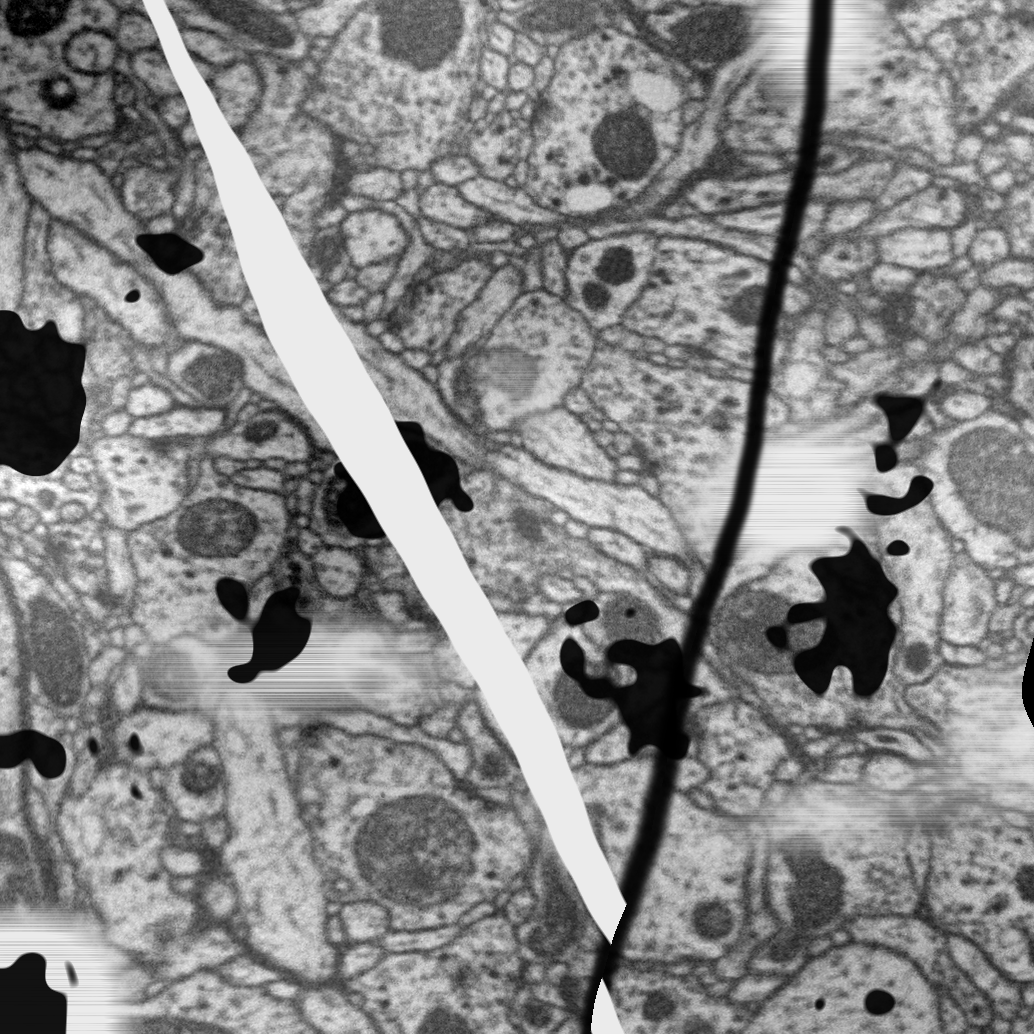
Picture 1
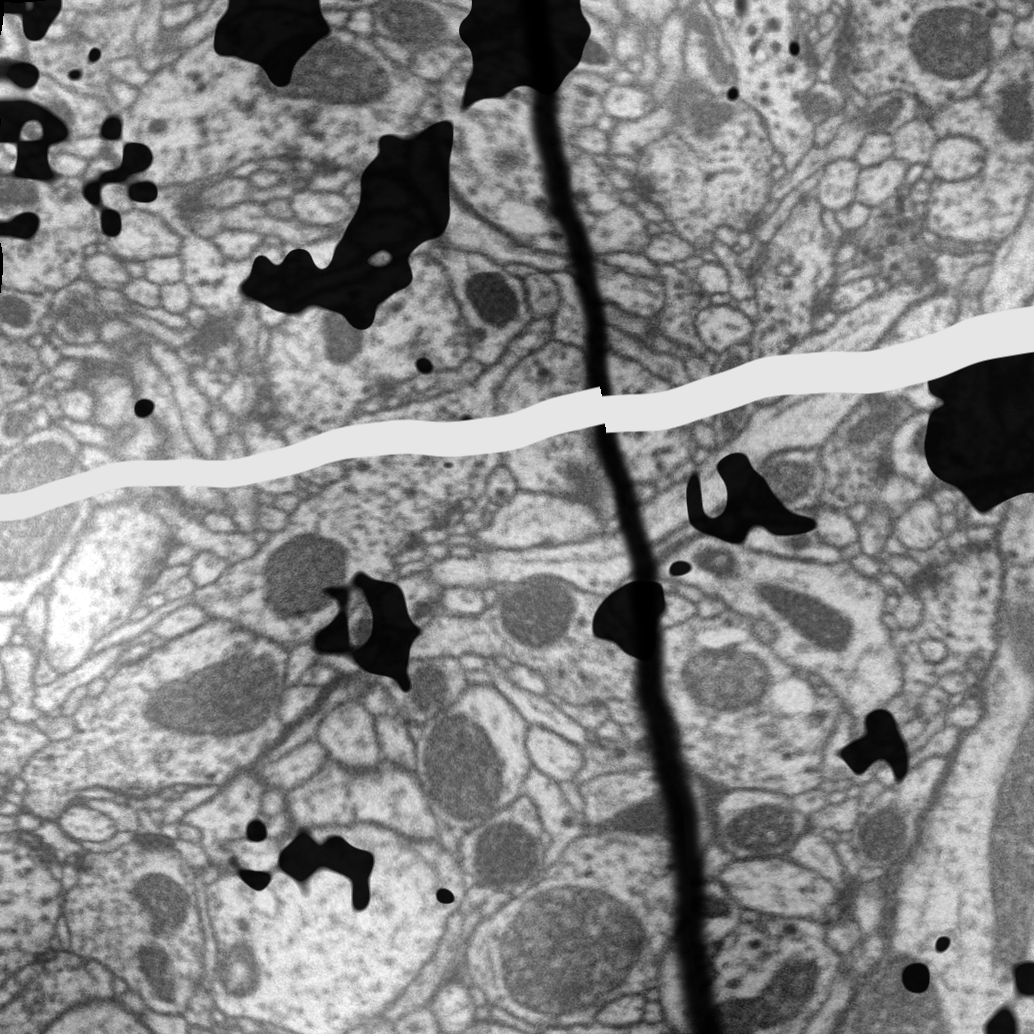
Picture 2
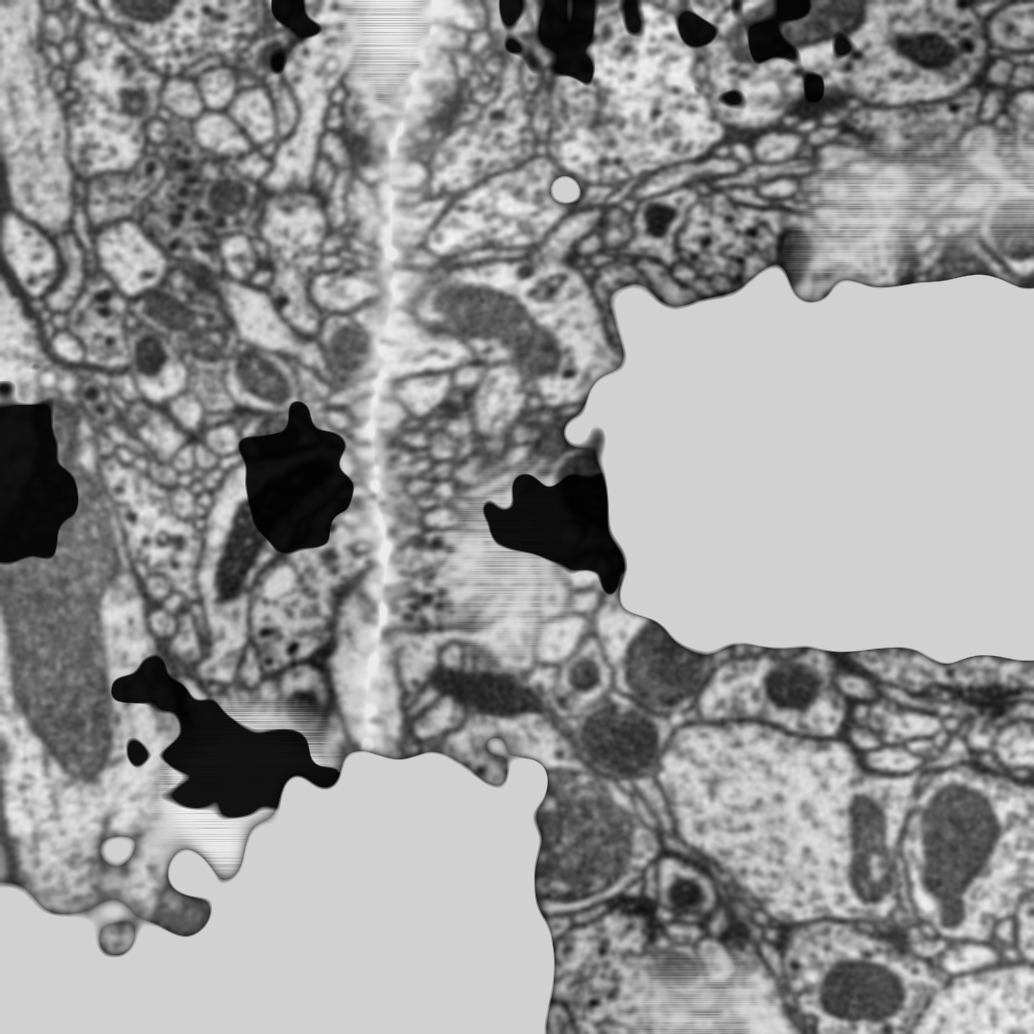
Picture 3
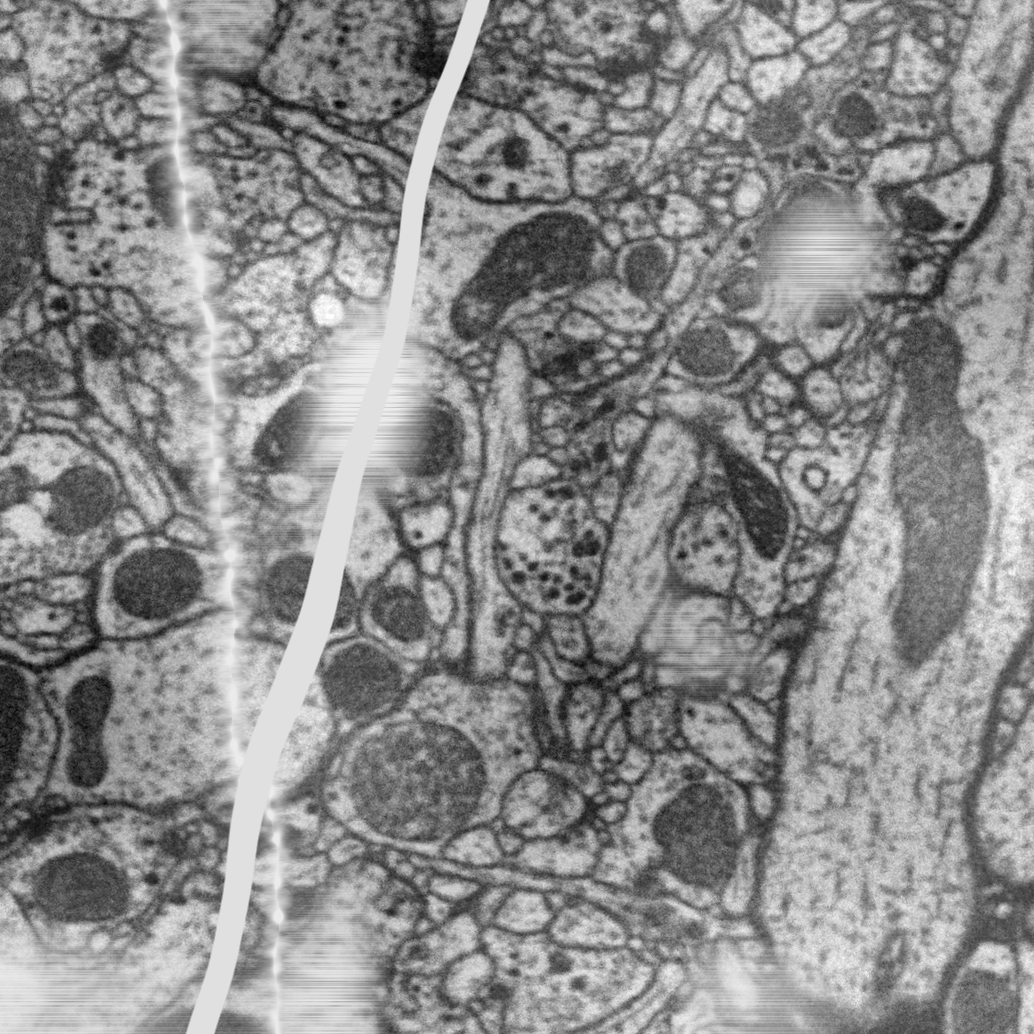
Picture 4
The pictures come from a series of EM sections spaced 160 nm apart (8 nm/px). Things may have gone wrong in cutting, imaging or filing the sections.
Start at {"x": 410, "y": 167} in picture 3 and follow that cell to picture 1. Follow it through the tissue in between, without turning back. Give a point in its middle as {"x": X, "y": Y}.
{"x": 453, "y": 171}

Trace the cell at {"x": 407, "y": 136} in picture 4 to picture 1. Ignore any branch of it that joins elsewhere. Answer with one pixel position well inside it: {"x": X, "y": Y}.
{"x": 442, "y": 204}

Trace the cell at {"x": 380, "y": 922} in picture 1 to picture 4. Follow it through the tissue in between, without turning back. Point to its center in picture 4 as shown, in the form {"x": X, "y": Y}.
{"x": 477, "y": 848}

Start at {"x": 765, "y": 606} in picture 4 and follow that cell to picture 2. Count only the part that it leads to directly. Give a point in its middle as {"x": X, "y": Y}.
{"x": 828, "y": 616}

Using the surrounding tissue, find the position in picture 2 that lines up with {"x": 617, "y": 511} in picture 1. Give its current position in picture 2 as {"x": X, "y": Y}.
{"x": 452, "y": 572}

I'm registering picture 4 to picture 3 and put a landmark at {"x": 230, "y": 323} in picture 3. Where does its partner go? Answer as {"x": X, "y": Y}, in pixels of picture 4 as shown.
{"x": 764, "y": 245}

